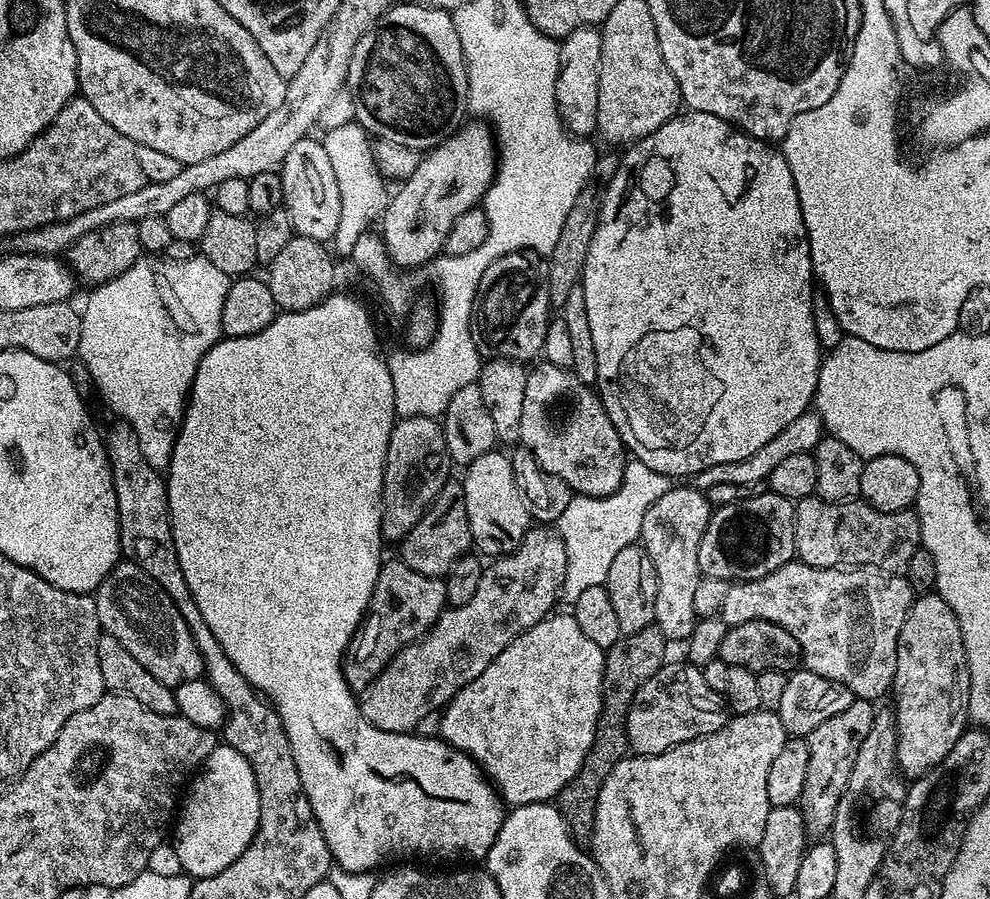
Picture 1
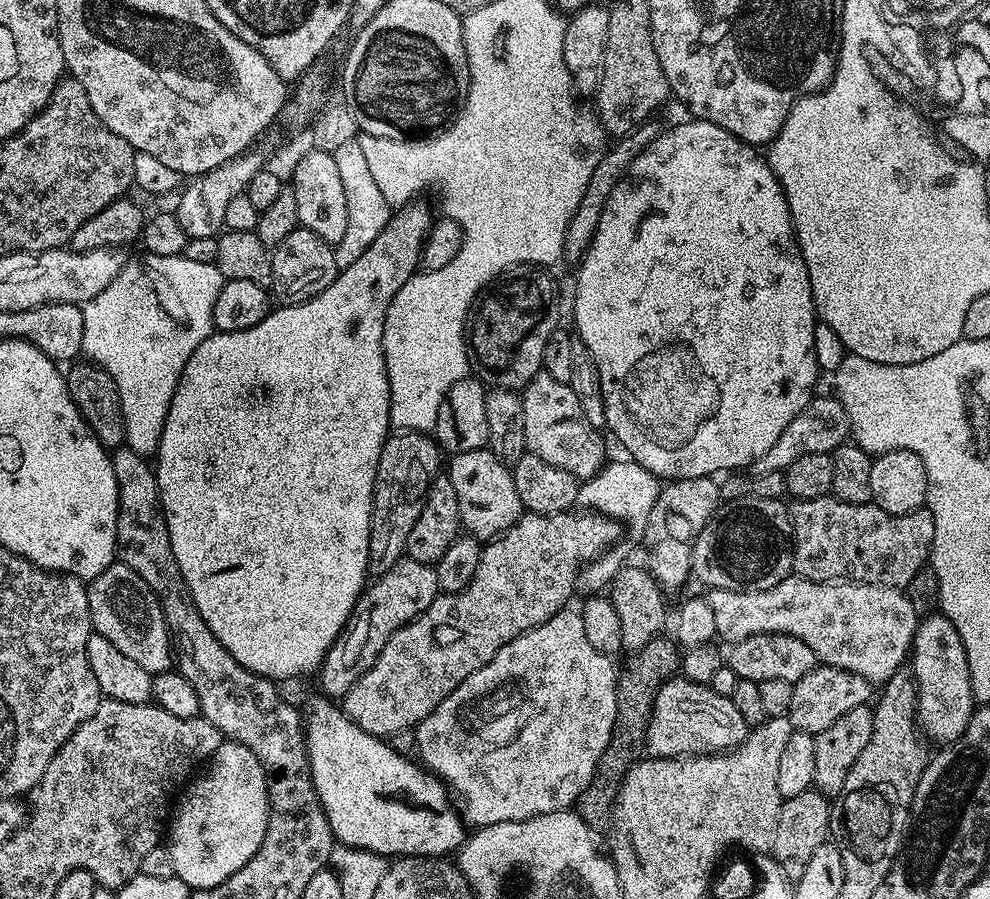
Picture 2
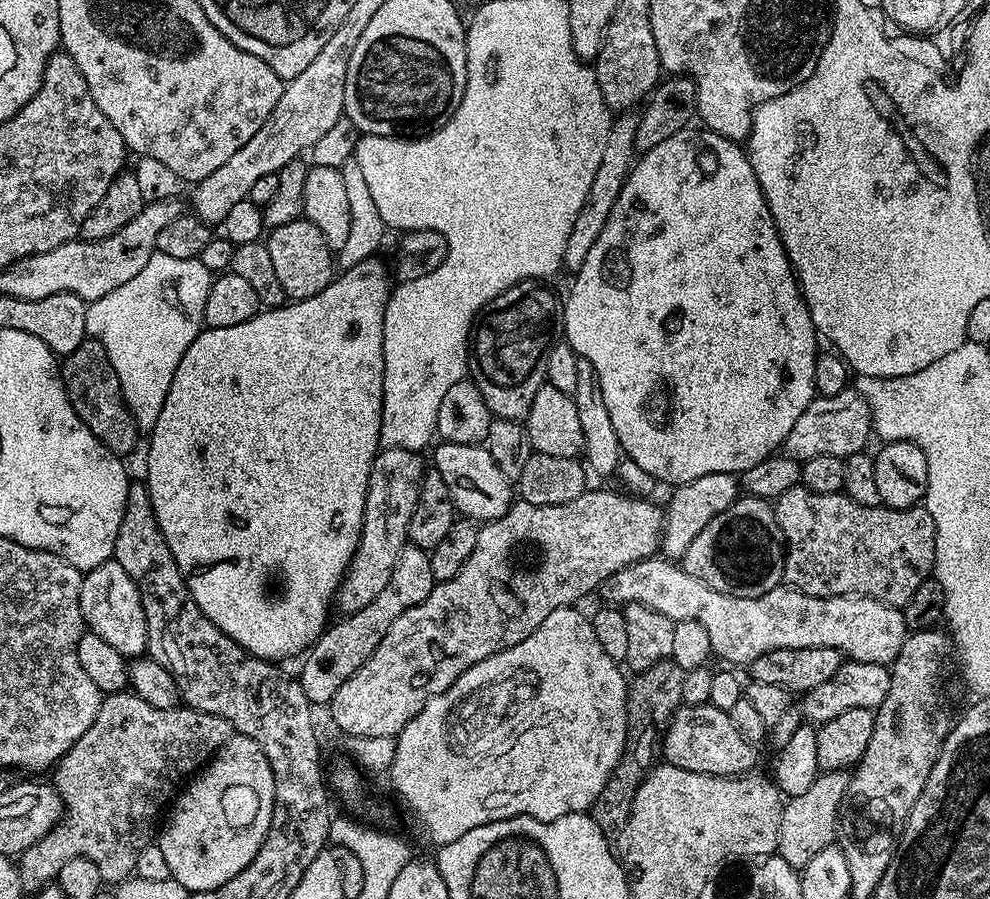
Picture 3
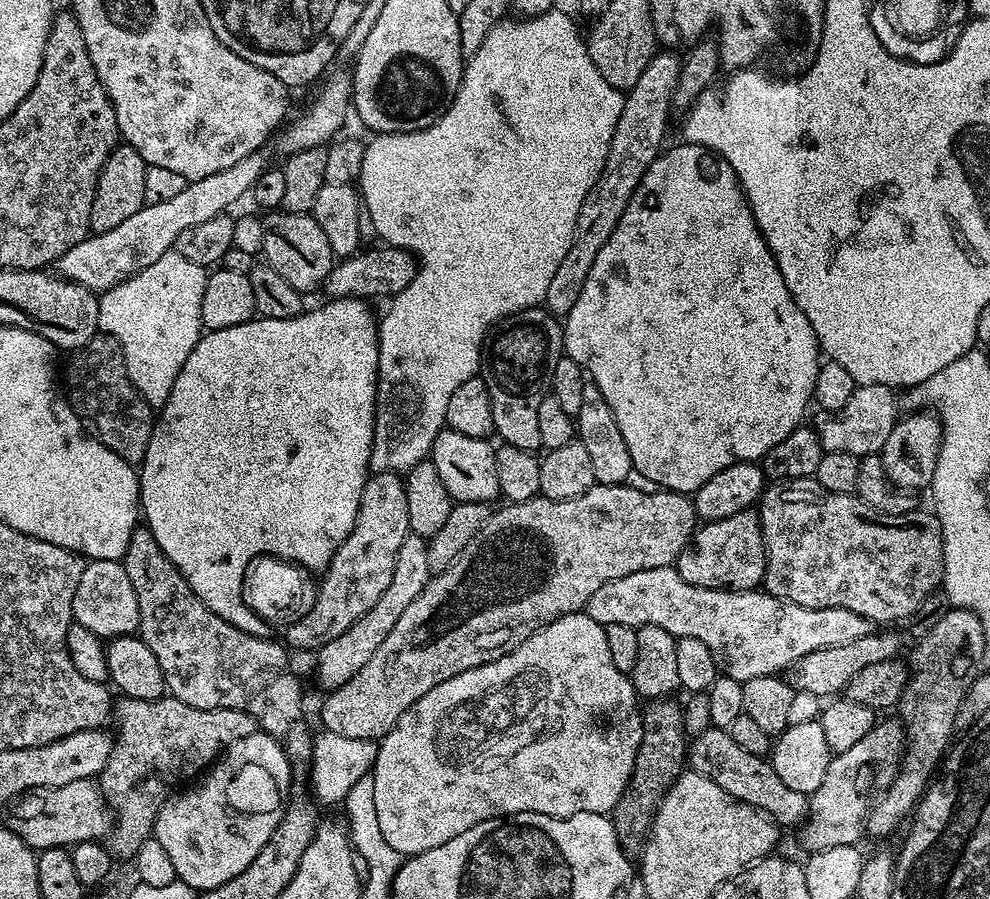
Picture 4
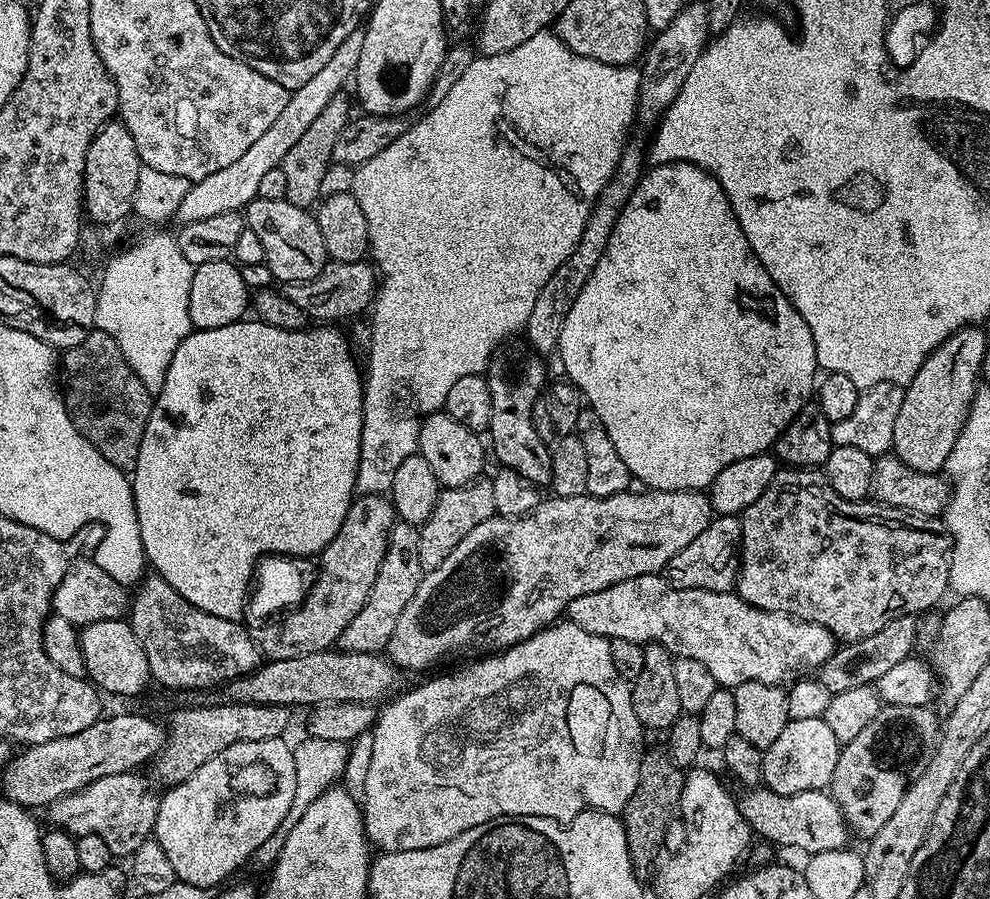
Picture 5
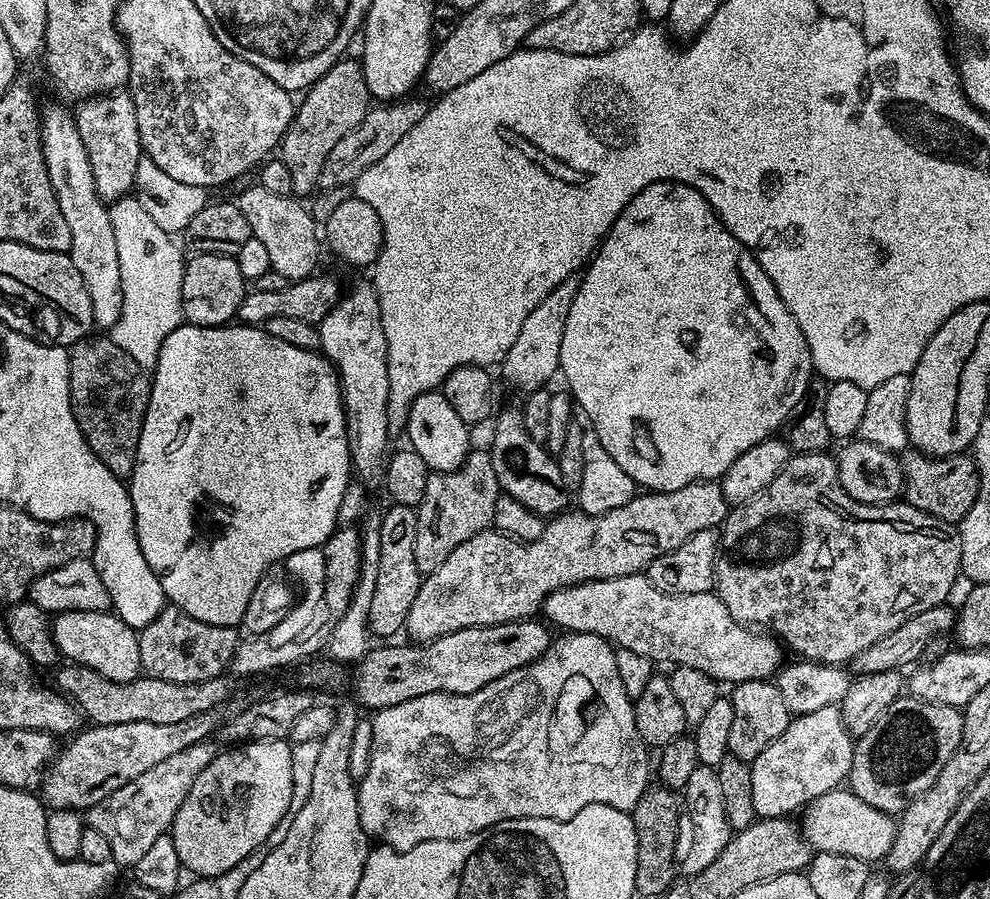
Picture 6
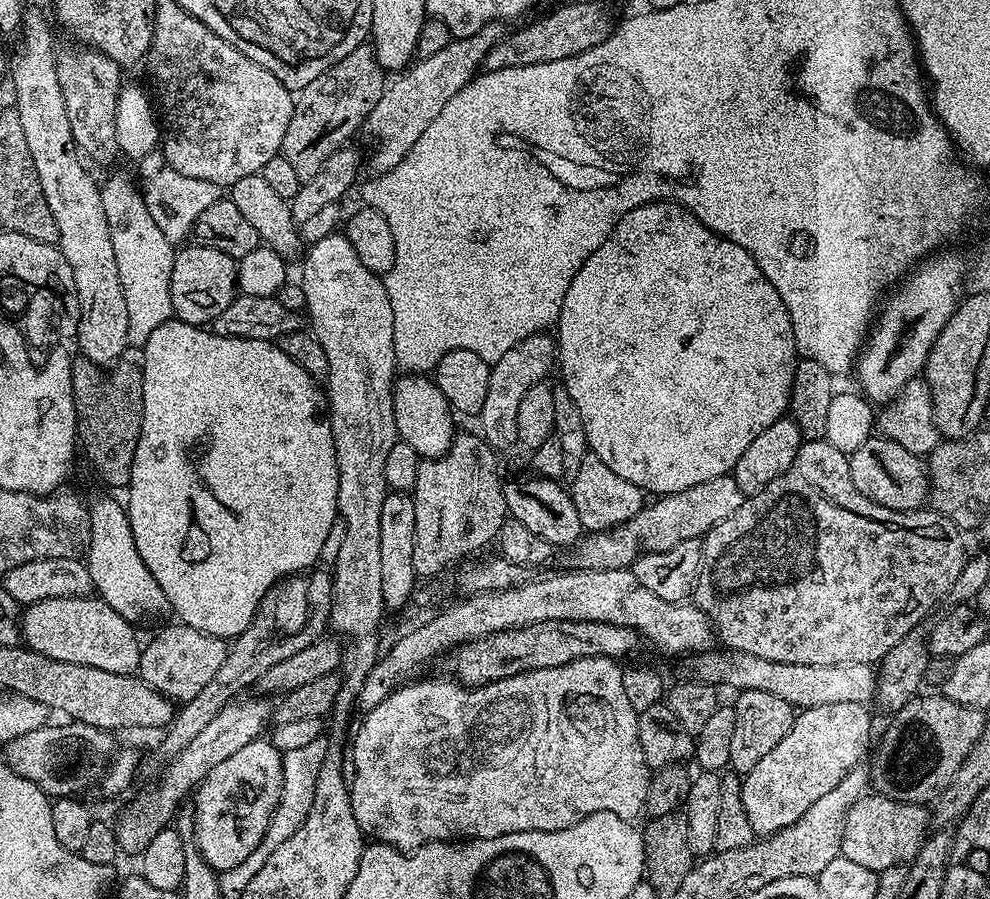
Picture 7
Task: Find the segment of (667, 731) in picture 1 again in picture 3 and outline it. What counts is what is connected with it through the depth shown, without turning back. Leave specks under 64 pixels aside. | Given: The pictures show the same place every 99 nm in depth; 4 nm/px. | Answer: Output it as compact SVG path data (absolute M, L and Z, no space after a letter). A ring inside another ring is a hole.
M694 704L677 708L676 715L666 725L666 731L668 733L665 736L663 733L662 736L663 759L682 770L710 774L711 776L742 776L755 769L752 767L756 764L757 749L749 740L742 738L742 734L738 734L738 729L734 726L734 722L730 722L728 713L720 708L715 708L712 704Z

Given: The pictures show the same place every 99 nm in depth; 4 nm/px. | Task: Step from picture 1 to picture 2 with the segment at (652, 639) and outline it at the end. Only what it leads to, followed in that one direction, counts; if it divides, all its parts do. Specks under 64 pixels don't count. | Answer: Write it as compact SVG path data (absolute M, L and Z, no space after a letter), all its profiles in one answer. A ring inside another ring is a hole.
M661 634L655 636L641 652L635 653L628 664L628 669L621 671L616 678L616 697L618 706L616 707L616 727L620 729L612 740L608 743L608 749L602 754L602 758L596 767L594 778L586 790L576 799L574 811L577 816L583 818L588 823L588 827L593 833L607 833L612 823L612 810L616 807L616 795L620 789L620 784L624 780L629 768L634 763L632 752L641 751L646 740L648 731L648 719L654 706L654 698L658 690L671 680L673 676L680 672L680 662L682 659L681 649L675 639ZM623 728L628 728L628 732L623 732Z

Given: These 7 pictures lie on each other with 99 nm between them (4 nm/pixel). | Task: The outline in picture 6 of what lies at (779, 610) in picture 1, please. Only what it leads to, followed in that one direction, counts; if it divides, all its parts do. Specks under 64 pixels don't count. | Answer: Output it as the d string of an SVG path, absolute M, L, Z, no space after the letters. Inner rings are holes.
M647 575L606 578L594 582L582 582L569 588L559 588L544 599L542 616L549 625L561 624L565 633L581 632L601 636L616 648L634 650L646 654L654 662L669 660L672 666L690 666L710 674L717 682L735 686L747 680L767 680L775 677L782 667L780 648L782 644L775 635L764 630L753 630L737 622L734 614L726 610L715 591L698 594L666 594L648 581Z

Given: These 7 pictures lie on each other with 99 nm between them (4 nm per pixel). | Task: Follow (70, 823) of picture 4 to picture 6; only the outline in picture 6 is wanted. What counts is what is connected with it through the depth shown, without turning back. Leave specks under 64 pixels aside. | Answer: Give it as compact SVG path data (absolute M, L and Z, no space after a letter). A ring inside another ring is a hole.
M211 739L198 742L194 746L186 746L182 754L173 754L158 762L146 774L138 774L136 780L126 782L114 794L110 794L102 802L87 809L87 827L99 830L110 842L112 851L112 864L131 869L146 854L148 847L160 836L169 831L168 827L177 823L176 814L190 786L194 786L194 778L214 762L218 755L218 748L212 745Z

